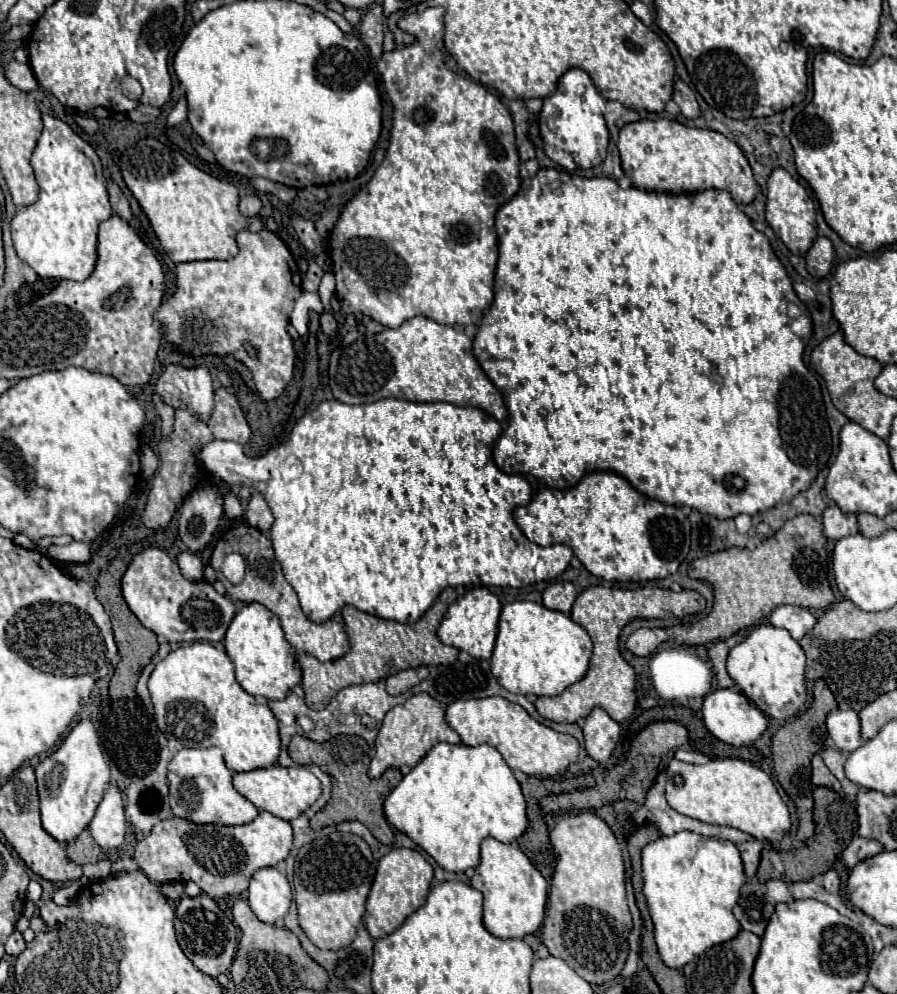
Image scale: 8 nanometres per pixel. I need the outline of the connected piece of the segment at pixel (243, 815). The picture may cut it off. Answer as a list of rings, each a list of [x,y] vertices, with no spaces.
[[[183,748],[169,762],[169,796],[171,810],[179,818],[189,818],[197,824],[235,826],[247,824],[257,816],[257,808],[243,798],[231,784],[233,772],[225,766],[219,748]]]

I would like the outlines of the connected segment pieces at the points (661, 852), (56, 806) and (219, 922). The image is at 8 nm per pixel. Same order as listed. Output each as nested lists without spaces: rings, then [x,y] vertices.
[[[677,832],[649,842],[641,854],[643,894],[655,926],[655,944],[663,964],[681,970],[711,946],[729,942],[739,932],[733,906],[745,882],[743,862],[733,842],[695,832]]]
[[[79,720],[79,724],[75,724],[73,730],[65,736],[61,746],[39,762],[35,774],[39,784],[43,828],[59,842],[77,838],[91,822],[103,798],[103,792],[109,786],[109,766],[103,758],[99,738],[91,720]]]
[[[205,894],[195,898],[183,896],[175,910],[175,932],[185,956],[205,976],[217,978],[219,974],[225,974],[229,970],[235,956],[235,948],[237,948],[237,932],[231,918],[223,914],[223,910],[217,906],[215,900],[211,900]]]

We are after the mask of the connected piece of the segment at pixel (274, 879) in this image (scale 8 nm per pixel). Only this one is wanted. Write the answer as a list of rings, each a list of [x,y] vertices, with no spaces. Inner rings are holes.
[[[275,866],[257,870],[249,882],[249,906],[261,922],[275,924],[279,922],[289,906],[293,894],[283,872]]]

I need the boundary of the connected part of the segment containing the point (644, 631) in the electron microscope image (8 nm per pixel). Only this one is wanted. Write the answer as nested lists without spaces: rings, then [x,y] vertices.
[[[639,628],[635,630],[625,646],[635,656],[649,656],[661,642],[665,640],[665,630],[651,630],[651,628]]]

